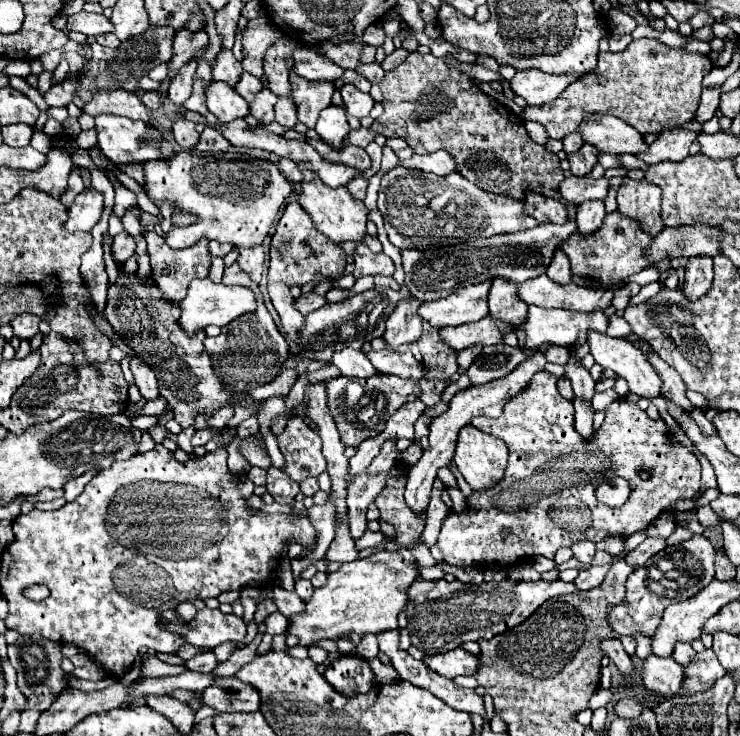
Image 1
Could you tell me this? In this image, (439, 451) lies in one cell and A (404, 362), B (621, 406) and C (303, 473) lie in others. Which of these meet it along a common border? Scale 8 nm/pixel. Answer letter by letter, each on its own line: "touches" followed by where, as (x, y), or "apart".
A: apart
B: touches (507, 401)
C: apart

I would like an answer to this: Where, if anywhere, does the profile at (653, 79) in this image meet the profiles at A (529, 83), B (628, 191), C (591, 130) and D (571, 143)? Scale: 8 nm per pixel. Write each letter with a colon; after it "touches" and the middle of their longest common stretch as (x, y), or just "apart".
A: touches (553, 99)
B: apart
C: touches (614, 117)
D: touches (569, 134)

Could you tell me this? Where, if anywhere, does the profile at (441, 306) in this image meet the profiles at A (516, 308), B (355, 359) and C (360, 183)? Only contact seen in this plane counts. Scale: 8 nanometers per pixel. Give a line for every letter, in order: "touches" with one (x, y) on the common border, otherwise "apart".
A: touches (487, 297)
B: apart
C: apart

